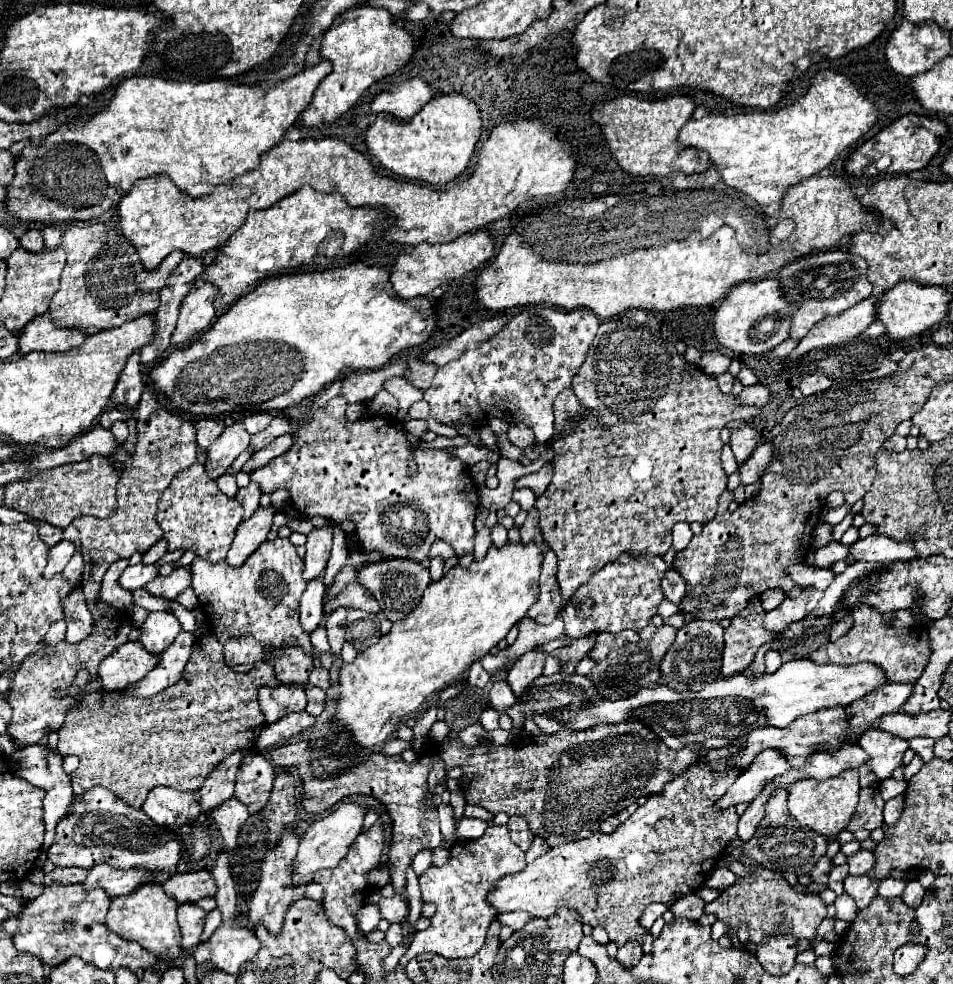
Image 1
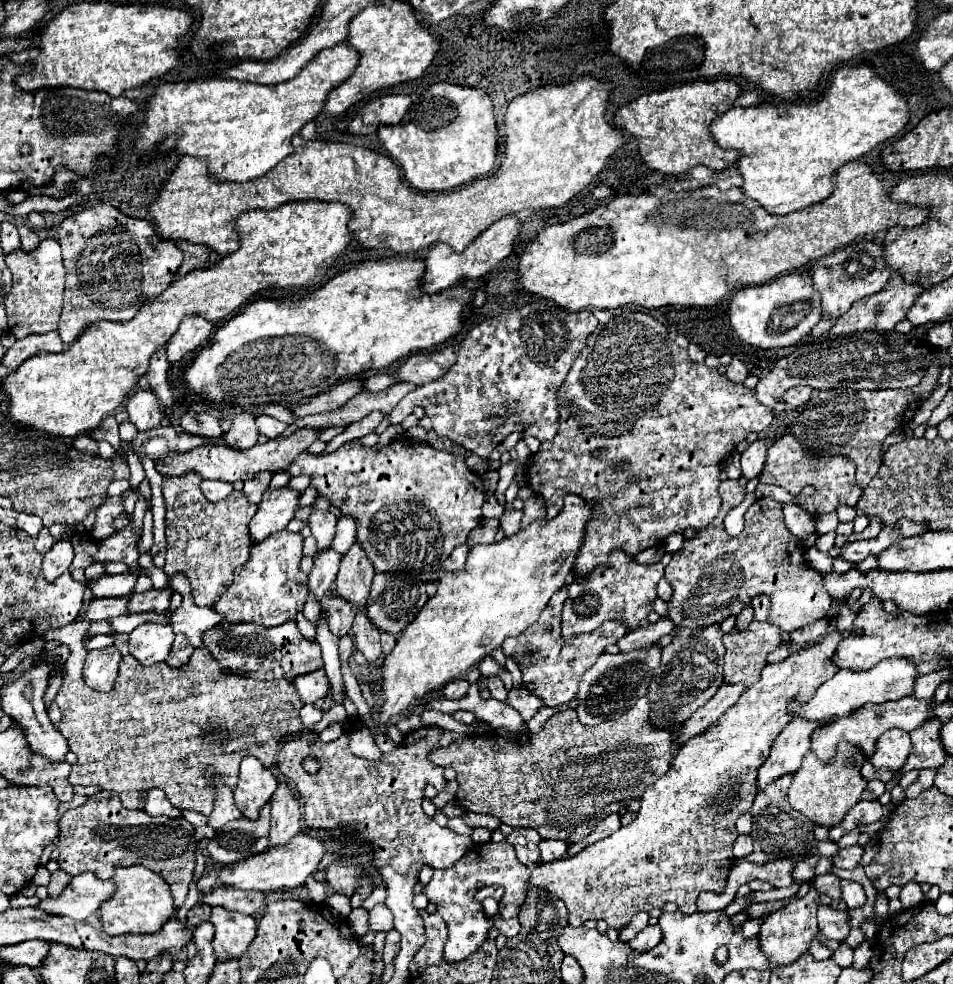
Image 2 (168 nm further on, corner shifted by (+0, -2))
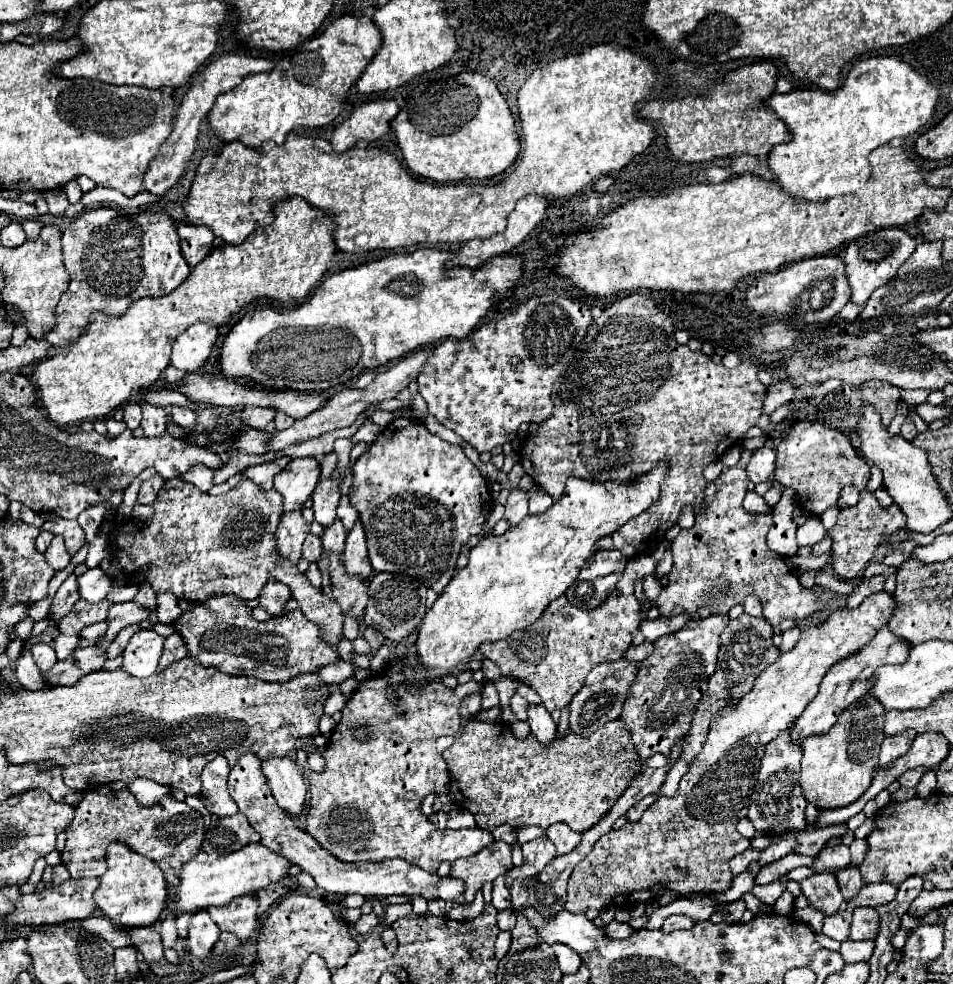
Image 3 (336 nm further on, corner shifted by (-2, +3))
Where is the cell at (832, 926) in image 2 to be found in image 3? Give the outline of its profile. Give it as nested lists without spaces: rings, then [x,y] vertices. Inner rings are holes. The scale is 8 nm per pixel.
[[[856,908],[850,928],[852,940],[874,940],[880,930],[880,914],[874,908]]]

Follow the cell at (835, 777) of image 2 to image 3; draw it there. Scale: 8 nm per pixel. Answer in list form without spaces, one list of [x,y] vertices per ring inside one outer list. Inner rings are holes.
[[[862,696],[854,706],[846,708],[846,714],[838,718],[838,722],[826,732],[818,734],[818,738],[806,738],[802,742],[802,770],[800,770],[800,786],[804,798],[816,808],[842,808],[856,802],[870,786],[876,766],[878,752],[882,746],[884,734],[884,706],[878,706],[874,698]]]

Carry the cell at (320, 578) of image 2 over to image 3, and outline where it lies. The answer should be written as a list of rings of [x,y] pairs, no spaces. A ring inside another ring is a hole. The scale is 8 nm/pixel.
[[[336,518],[336,522],[326,528],[322,536],[322,546],[328,554],[340,554],[344,550],[344,540],[346,540],[346,528],[340,522],[340,518]]]

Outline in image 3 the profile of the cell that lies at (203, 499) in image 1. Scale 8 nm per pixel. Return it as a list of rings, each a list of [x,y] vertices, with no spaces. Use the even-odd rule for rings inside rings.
[[[180,478],[166,480],[162,490],[158,492],[154,500],[154,518],[146,524],[134,526],[132,520],[116,524],[110,530],[108,542],[110,542],[110,554],[118,560],[126,576],[132,576],[140,570],[144,570],[146,580],[152,584],[154,592],[174,592],[178,598],[184,598],[188,602],[206,602],[212,596],[224,596],[224,594],[236,594],[244,600],[258,598],[262,586],[274,578],[282,582],[284,586],[290,586],[292,598],[298,602],[300,610],[306,614],[308,620],[316,622],[322,630],[322,636],[336,648],[338,640],[342,638],[342,622],[344,614],[338,602],[332,598],[326,598],[320,588],[314,588],[310,580],[298,572],[296,566],[286,562],[278,554],[274,530],[282,516],[282,496],[276,490],[262,490],[248,478],[242,478],[228,494],[222,496],[210,496],[200,492],[194,484],[184,482]]]

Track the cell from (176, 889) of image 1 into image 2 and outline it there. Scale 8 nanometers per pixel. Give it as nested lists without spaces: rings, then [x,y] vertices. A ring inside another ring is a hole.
[[[216,887],[216,891],[210,891],[210,895],[200,895],[200,903],[220,905],[244,915],[256,915],[258,909],[264,907],[264,893],[240,891],[236,887]]]

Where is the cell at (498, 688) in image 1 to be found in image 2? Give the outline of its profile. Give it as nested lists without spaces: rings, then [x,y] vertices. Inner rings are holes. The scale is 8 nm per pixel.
[[[490,677],[490,679],[488,679],[488,689],[490,689],[490,693],[492,693],[494,699],[506,701],[508,691],[506,691],[506,687],[504,687],[504,683],[502,683],[500,677]]]

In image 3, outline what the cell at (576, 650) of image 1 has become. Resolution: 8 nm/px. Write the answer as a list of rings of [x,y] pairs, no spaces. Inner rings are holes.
[[[640,554],[632,558],[614,588],[614,594],[599,607],[582,610],[570,606],[566,596],[556,598],[542,618],[526,630],[514,632],[510,638],[484,642],[478,650],[484,658],[498,664],[502,676],[512,676],[534,688],[548,712],[562,710],[570,704],[574,694],[584,686],[586,674],[604,662],[614,662],[626,654],[638,634],[640,612],[634,596],[634,582],[638,576],[652,574],[656,566],[654,556]]]

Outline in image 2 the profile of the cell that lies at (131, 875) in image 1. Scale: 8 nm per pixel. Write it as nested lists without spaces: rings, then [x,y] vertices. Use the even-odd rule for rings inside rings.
[[[92,873],[72,877],[70,885],[58,897],[46,897],[38,903],[40,909],[52,915],[66,915],[70,919],[86,919],[114,893],[112,881],[102,881]]]

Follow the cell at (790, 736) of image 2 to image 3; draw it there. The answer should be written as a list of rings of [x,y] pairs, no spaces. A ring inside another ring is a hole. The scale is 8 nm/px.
[[[882,626],[878,630],[878,634],[872,638],[872,642],[868,642],[862,650],[858,650],[856,654],[850,654],[850,658],[844,658],[842,662],[836,662],[828,670],[828,674],[824,676],[816,698],[806,706],[804,714],[796,720],[794,728],[790,730],[792,732],[792,742],[802,744],[802,740],[808,738],[808,736],[826,734],[836,724],[838,716],[846,710],[846,706],[850,706],[854,700],[858,700],[866,694],[866,678],[872,678],[876,674],[878,666],[906,662],[910,648],[912,646],[902,642],[902,638],[898,638],[896,634],[890,634],[888,626]]]

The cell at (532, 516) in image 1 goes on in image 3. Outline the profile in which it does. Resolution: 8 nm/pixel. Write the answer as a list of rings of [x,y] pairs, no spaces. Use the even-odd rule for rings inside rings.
[[[534,486],[530,492],[528,492],[529,514],[542,514],[554,504],[554,500],[540,488],[540,486]]]

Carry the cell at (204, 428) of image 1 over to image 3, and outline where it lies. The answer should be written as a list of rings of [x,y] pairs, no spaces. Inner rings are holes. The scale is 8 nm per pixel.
[[[172,406],[170,416],[172,416],[172,422],[182,428],[192,428],[196,424],[196,414],[186,406]]]

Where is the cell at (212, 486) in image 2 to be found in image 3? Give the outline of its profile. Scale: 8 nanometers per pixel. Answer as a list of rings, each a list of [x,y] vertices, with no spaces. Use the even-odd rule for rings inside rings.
[[[192,466],[184,476],[180,476],[182,480],[186,480],[186,482],[190,482],[190,484],[194,484],[198,490],[202,490],[202,492],[208,492],[212,486],[214,486],[214,482],[212,482],[212,470],[208,468],[208,466]]]

